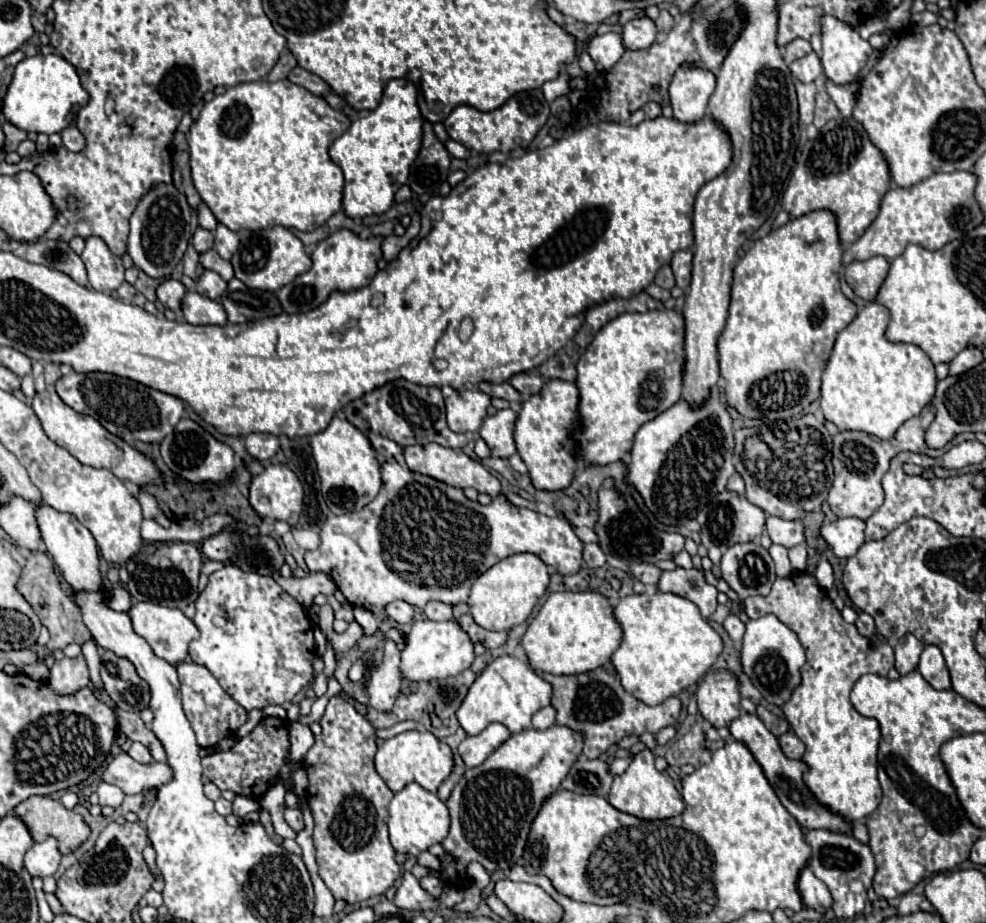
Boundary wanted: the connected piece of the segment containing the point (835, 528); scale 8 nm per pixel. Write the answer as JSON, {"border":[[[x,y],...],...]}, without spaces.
{"border":[[[837,518],[821,526],[821,536],[837,558],[851,558],[865,542],[865,522],[859,518]]]}

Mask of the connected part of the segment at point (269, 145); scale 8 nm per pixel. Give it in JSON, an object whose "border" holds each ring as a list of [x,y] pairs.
{"border":[[[257,80],[227,88],[205,104],[197,122],[189,130],[191,176],[201,200],[211,208],[215,218],[229,230],[263,230],[271,226],[313,232],[341,210],[343,172],[331,160],[329,146],[351,126],[351,120],[333,110],[321,96],[289,80]]]}

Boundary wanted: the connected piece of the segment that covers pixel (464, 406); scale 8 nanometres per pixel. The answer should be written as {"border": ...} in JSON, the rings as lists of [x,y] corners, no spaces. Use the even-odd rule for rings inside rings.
{"border":[[[455,390],[445,398],[447,424],[453,432],[477,432],[487,418],[491,398],[481,390]]]}

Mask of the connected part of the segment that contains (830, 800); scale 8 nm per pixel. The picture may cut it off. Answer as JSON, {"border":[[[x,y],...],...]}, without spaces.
{"border":[[[793,572],[787,578],[777,578],[767,596],[745,598],[743,604],[749,618],[775,614],[797,634],[805,648],[807,662],[801,666],[801,684],[791,692],[789,702],[781,706],[793,732],[807,746],[803,756],[803,762],[809,766],[803,776],[805,784],[821,804],[847,820],[855,822],[865,818],[881,802],[881,786],[877,780],[881,730],[875,718],[867,718],[851,706],[849,692],[859,676],[867,672],[887,676],[893,668],[893,648],[887,638],[871,646],[857,632],[855,624],[847,624],[811,572]]]}

